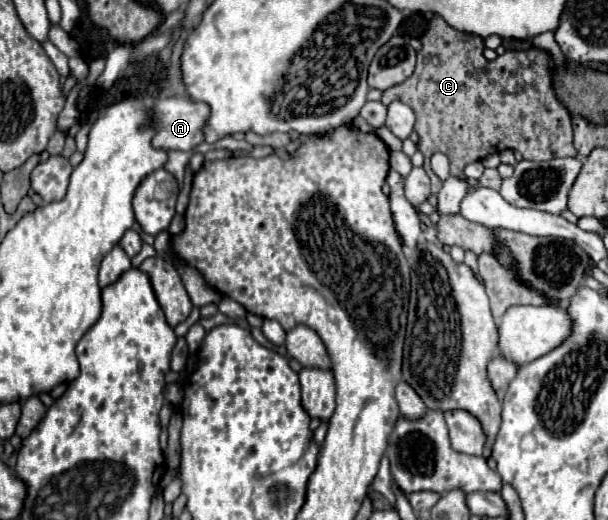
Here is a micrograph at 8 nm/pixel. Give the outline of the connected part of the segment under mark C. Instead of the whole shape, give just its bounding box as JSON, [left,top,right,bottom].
[381,16,575,194]

